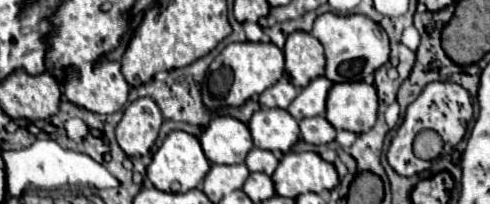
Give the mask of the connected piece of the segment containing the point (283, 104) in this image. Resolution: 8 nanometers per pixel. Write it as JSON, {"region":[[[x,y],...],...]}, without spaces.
{"region":[[[281,77],[275,85],[271,85],[269,89],[265,89],[259,97],[259,105],[261,107],[279,107],[279,109],[287,109],[287,105],[295,99],[297,89],[291,85],[291,81],[287,77]]]}

